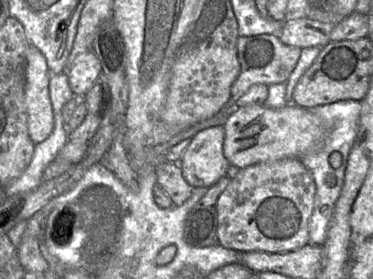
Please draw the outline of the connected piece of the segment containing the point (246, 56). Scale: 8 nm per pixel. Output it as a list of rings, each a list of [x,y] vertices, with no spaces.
[[[262,34],[257,36],[239,36],[237,39],[237,56],[240,73],[231,86],[232,100],[245,94],[254,84],[286,83],[295,69],[302,49],[284,44],[278,35]]]

